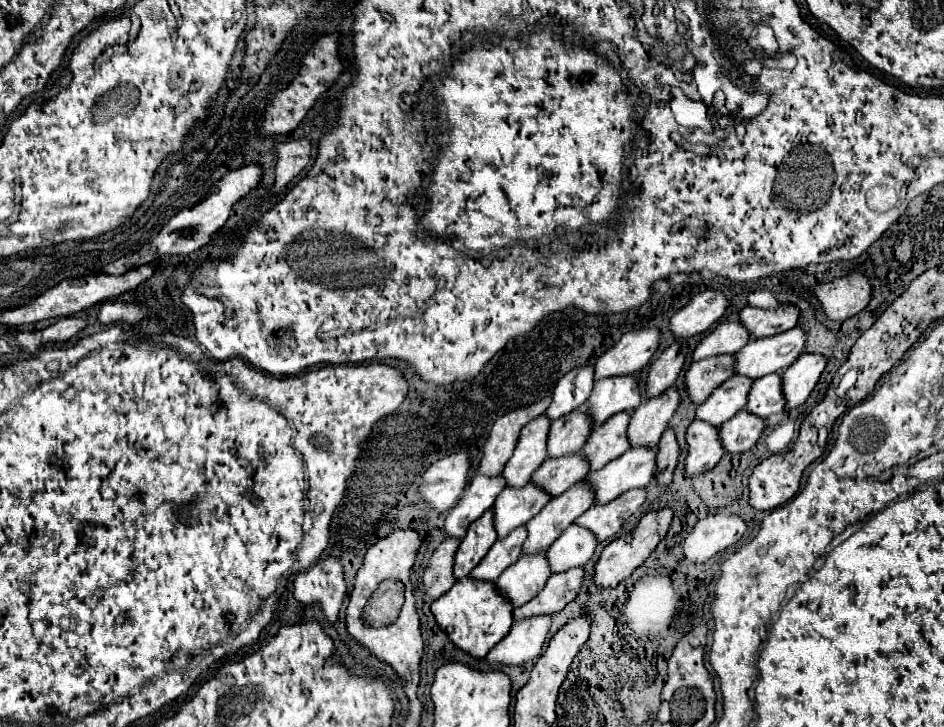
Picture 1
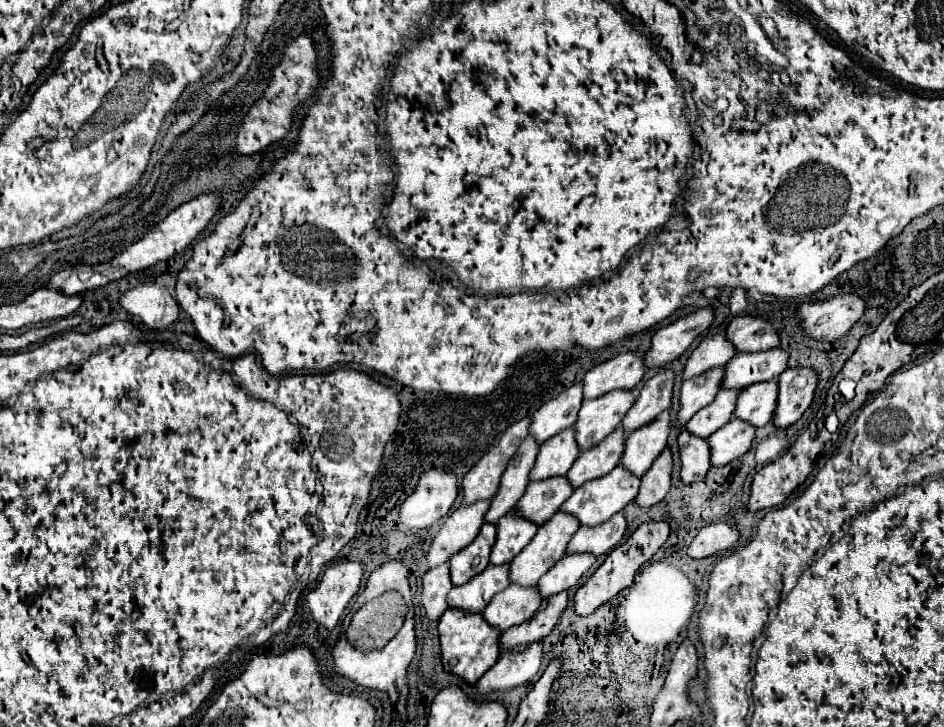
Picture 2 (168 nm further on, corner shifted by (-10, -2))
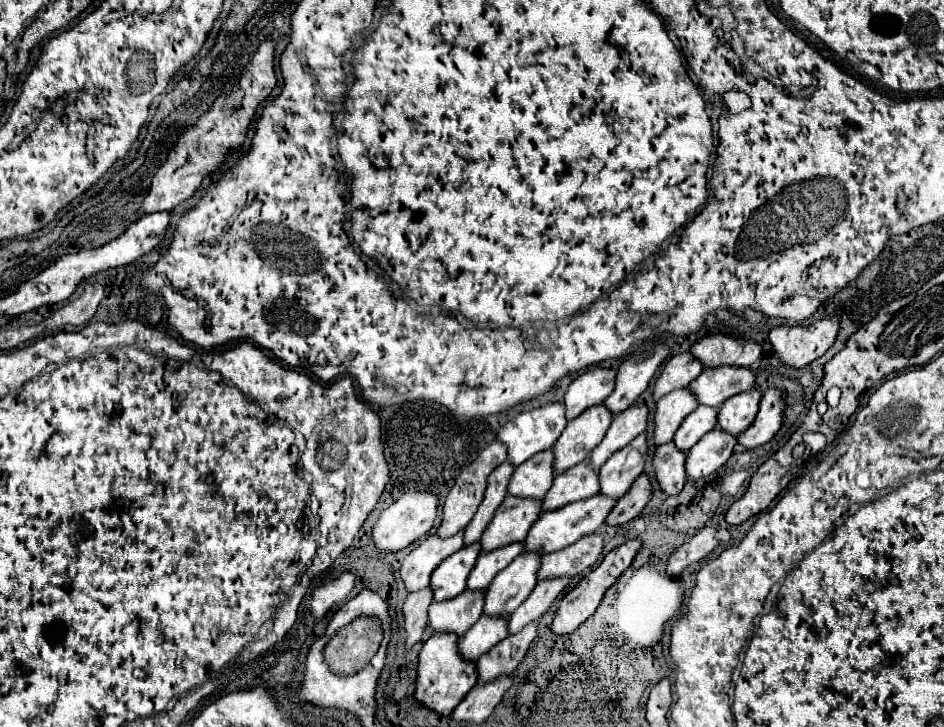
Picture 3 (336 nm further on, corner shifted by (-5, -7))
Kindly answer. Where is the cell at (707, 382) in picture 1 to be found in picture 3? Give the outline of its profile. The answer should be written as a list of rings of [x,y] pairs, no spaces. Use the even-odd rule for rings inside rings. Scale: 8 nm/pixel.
[[[677,389],[669,393],[667,397],[657,401],[655,411],[655,443],[663,445],[669,443],[683,423],[683,417],[693,413],[697,409],[697,401],[693,401],[693,393],[689,389]]]

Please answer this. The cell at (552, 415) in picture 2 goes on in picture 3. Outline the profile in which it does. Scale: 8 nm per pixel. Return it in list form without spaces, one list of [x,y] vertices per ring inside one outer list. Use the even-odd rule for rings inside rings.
[[[549,403],[545,407],[519,413],[513,421],[507,421],[499,429],[497,439],[507,445],[507,449],[509,449],[507,451],[507,459],[513,465],[521,465],[523,461],[527,461],[535,453],[545,451],[545,449],[551,449],[553,447],[553,441],[557,441],[557,437],[563,433],[565,425],[567,425],[567,419],[565,419],[565,403]]]

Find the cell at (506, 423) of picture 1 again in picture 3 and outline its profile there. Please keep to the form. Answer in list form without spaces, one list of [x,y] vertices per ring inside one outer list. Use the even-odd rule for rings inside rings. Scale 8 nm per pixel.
[[[493,441],[487,449],[481,451],[481,455],[467,467],[461,471],[461,475],[455,479],[455,485],[453,489],[449,491],[447,499],[445,499],[445,505],[443,505],[443,523],[441,527],[437,529],[437,535],[441,537],[451,537],[455,535],[459,529],[463,529],[471,519],[473,519],[473,513],[477,511],[477,507],[481,505],[483,501],[483,495],[485,495],[485,481],[489,477],[489,473],[501,465],[505,461],[505,445],[501,445],[501,441]]]

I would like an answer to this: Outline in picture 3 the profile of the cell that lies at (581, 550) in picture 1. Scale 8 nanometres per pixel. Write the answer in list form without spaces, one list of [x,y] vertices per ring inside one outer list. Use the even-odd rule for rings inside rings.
[[[553,577],[553,579],[545,579],[545,581],[537,581],[533,593],[525,599],[525,603],[521,603],[521,607],[517,607],[511,617],[509,617],[509,633],[517,633],[521,631],[527,623],[539,619],[541,615],[545,615],[551,607],[551,603],[557,599],[557,595],[567,589],[567,585],[571,583],[571,577]]]

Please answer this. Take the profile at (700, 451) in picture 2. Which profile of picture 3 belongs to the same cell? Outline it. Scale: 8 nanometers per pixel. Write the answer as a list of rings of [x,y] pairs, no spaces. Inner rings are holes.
[[[673,443],[659,445],[657,451],[655,451],[653,465],[655,465],[657,481],[659,481],[661,489],[667,495],[681,493],[681,489],[683,489],[683,485],[687,481],[685,451],[679,451],[677,445],[673,445]]]

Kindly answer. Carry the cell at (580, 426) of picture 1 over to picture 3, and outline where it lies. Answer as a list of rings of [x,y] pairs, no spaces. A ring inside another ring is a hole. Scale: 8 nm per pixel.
[[[553,449],[533,455],[525,465],[519,465],[509,481],[509,493],[517,497],[541,499],[553,483]]]

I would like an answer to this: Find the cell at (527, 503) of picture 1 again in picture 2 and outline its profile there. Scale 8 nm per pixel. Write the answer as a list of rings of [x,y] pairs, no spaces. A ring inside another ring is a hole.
[[[514,512],[502,516],[502,520],[498,520],[496,524],[498,536],[490,552],[490,564],[494,566],[508,564],[534,538],[536,530],[538,528],[534,528],[534,524],[526,524],[526,520],[518,520]]]

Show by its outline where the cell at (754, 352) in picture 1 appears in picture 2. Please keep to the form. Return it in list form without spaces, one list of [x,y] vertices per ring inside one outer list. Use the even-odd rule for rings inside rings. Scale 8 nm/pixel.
[[[774,348],[770,352],[758,352],[754,356],[736,354],[732,360],[724,364],[724,378],[720,388],[742,390],[750,384],[778,378],[786,370],[786,362],[788,354],[782,348]]]

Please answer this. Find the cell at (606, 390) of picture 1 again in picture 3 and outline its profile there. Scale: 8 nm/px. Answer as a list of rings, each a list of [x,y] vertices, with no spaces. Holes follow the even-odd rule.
[[[593,405],[577,419],[569,421],[557,443],[553,445],[555,453],[555,473],[563,473],[569,467],[585,461],[605,437],[605,429],[609,429],[609,421],[613,421],[613,413],[605,409],[605,405]]]

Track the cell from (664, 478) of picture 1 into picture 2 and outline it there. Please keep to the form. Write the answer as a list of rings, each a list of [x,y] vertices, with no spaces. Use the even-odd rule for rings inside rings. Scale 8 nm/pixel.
[[[666,448],[650,466],[650,470],[642,476],[642,484],[634,502],[642,508],[650,508],[658,504],[670,490],[670,472],[672,472],[672,454]]]

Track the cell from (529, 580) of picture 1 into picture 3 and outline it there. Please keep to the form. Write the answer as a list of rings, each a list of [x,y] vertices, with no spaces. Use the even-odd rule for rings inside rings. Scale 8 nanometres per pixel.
[[[483,613],[479,621],[469,629],[469,633],[461,637],[459,653],[469,661],[477,661],[485,651],[489,651],[493,645],[497,645],[509,635],[507,621],[509,617],[501,619],[501,617],[489,617]]]

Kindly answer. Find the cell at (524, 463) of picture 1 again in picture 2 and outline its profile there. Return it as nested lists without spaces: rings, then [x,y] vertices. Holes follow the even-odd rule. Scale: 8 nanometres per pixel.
[[[526,436],[500,478],[500,488],[490,500],[490,508],[484,516],[484,522],[496,524],[522,498],[522,492],[526,490],[526,484],[530,482],[528,472],[534,466],[536,452],[538,452],[538,444],[534,444],[534,440]]]

